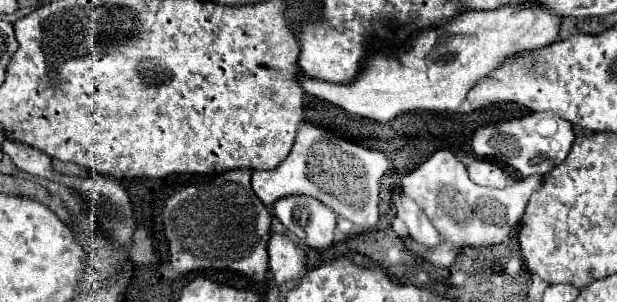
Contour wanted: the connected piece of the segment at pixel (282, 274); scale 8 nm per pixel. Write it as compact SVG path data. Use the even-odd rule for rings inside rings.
M272 232L268 242L268 254L270 254L270 270L274 274L276 284L302 280L310 272L306 250L300 244L288 240L286 236Z

